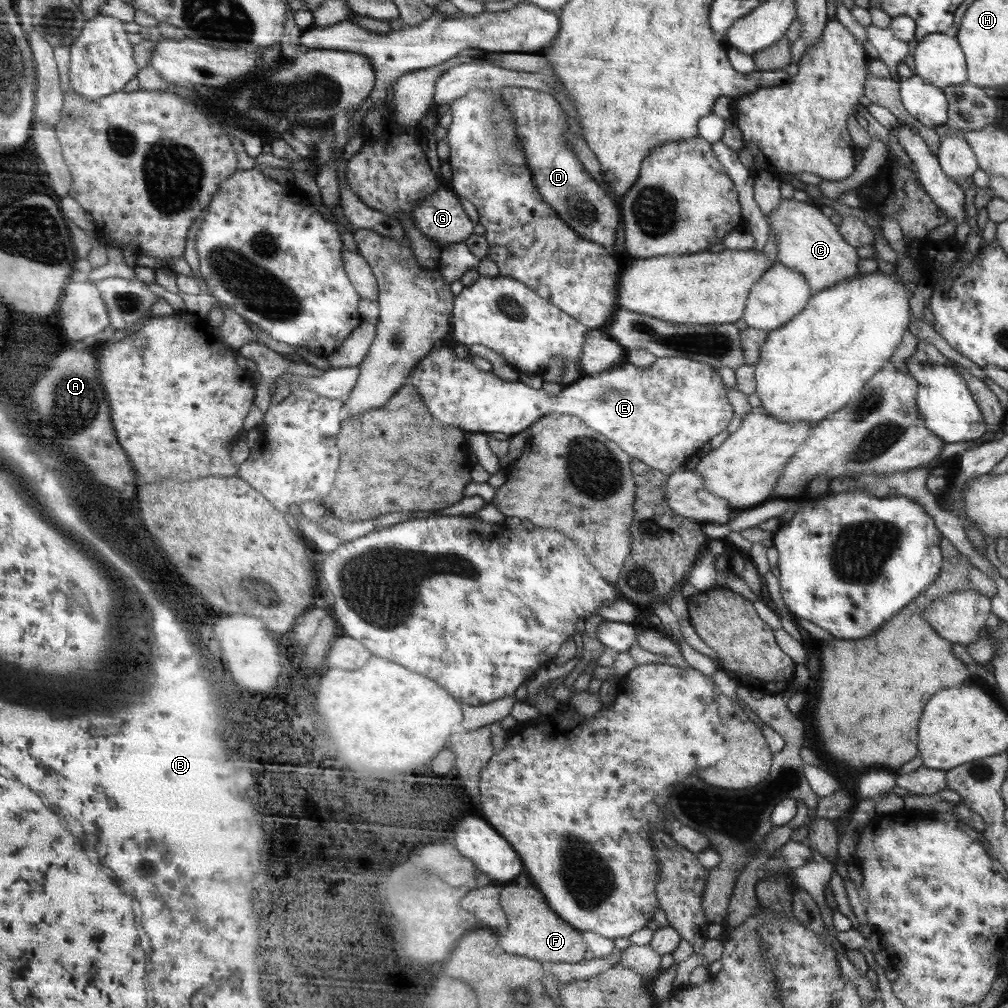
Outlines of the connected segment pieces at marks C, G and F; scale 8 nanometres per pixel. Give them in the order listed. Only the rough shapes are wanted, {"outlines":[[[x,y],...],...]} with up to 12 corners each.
{"outlines":[[[812,200],[766,215],[777,262],[813,294],[862,276],[856,248]],[[447,183],[417,202],[412,220],[444,252],[474,234]],[[508,883],[500,904],[510,954],[545,963],[584,960],[582,932],[543,893]]]}

